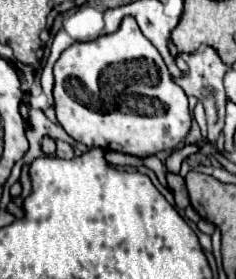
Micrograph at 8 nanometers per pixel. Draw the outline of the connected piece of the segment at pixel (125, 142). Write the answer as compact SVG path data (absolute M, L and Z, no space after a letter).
M125 16L121 20L121 26L111 34L103 34L93 42L71 44L55 62L53 74L57 122L73 140L89 148L117 150L121 154L145 158L161 150L173 150L179 142L185 140L191 130L193 118L183 88L173 82L161 54L157 54L157 48L141 34L133 16Z

